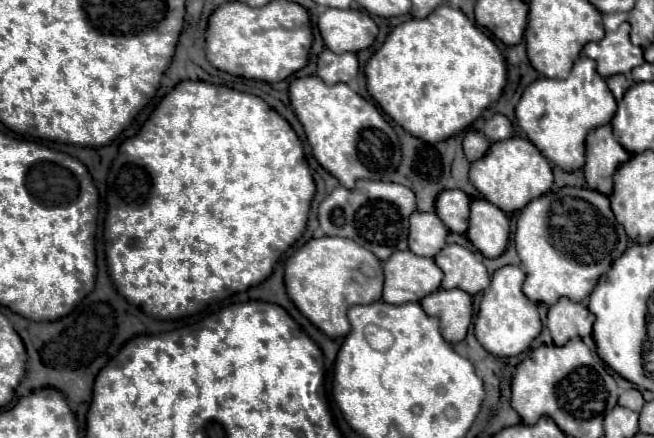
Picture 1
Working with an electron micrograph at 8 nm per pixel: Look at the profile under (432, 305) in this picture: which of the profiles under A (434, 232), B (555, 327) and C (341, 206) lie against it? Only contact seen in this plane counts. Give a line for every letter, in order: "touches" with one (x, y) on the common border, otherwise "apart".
A: apart
B: apart
C: apart

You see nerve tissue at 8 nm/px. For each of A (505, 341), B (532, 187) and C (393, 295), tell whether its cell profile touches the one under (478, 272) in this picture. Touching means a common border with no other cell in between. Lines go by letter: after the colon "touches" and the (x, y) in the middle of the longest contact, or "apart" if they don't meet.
A: touches (489, 284)
B: apart
C: touches (438, 270)

